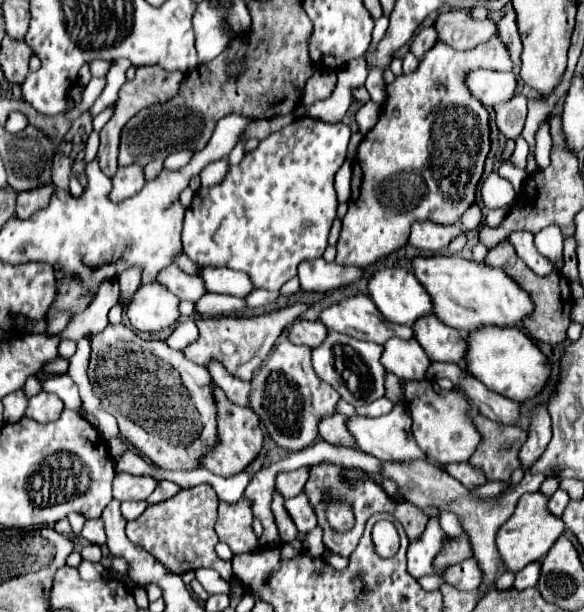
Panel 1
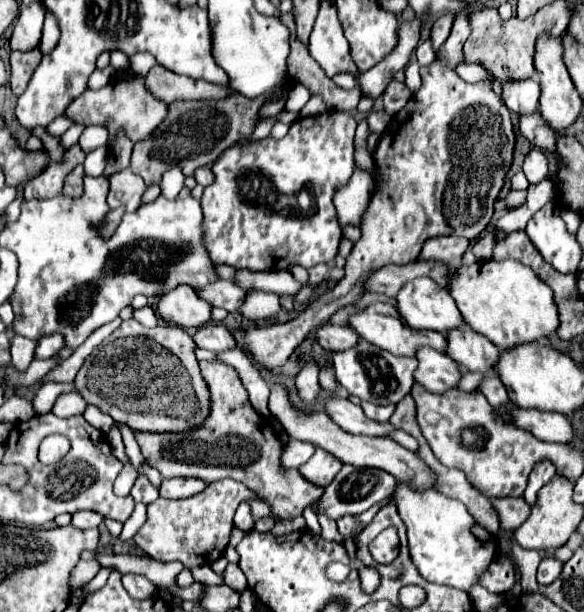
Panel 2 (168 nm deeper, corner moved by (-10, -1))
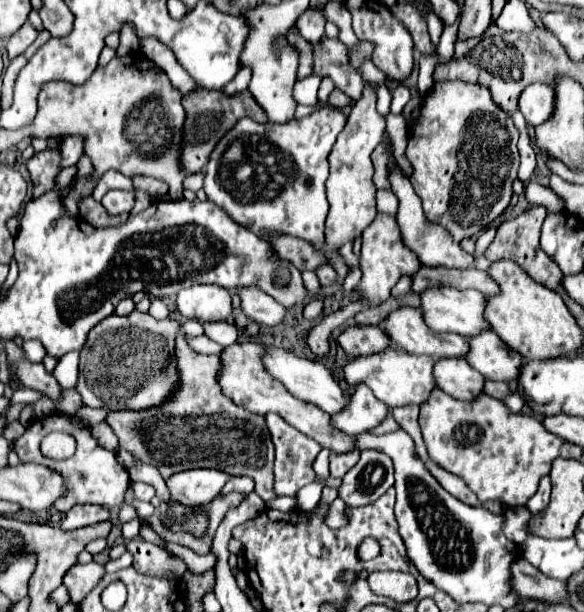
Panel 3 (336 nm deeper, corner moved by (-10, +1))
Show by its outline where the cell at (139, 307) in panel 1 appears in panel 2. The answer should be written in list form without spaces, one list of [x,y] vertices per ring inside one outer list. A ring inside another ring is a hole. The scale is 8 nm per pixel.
[[[178,285],[178,289],[162,295],[158,313],[176,325],[182,325],[184,329],[202,327],[212,317],[212,305],[202,299],[192,285]]]

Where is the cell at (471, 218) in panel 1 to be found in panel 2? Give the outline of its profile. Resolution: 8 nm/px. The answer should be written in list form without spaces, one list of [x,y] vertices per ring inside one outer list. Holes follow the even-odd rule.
[[[510,191],[504,200],[496,201],[496,211],[505,208],[517,208],[526,200],[527,191]]]

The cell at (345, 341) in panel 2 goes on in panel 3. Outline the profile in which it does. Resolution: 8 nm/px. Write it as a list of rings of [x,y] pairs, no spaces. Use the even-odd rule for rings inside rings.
[[[348,327],[338,335],[338,345],[346,351],[350,357],[360,357],[360,355],[372,355],[378,351],[384,351],[390,341],[386,333],[380,327]]]

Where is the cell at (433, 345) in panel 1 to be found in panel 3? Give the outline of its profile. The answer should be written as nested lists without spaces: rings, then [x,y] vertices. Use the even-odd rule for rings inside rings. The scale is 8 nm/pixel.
[[[482,331],[482,335],[474,335],[474,337],[468,339],[466,361],[468,361],[476,371],[480,371],[486,379],[492,379],[492,381],[518,379],[520,365],[522,365],[520,353],[516,353],[516,351],[510,349],[506,343],[502,343],[494,331]]]

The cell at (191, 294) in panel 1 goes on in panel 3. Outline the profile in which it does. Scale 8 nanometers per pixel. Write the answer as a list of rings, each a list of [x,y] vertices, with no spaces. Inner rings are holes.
[[[240,287],[240,289],[234,289],[232,293],[240,297],[242,311],[246,313],[248,319],[264,325],[276,325],[284,319],[286,307],[282,307],[264,291],[258,291],[258,287]]]

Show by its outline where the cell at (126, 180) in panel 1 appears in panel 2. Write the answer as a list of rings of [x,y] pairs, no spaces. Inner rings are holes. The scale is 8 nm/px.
[[[130,169],[114,173],[110,177],[108,207],[110,209],[122,207],[126,213],[132,213],[142,205],[140,199],[142,199],[144,191],[146,191],[146,183],[136,173],[132,173]]]

